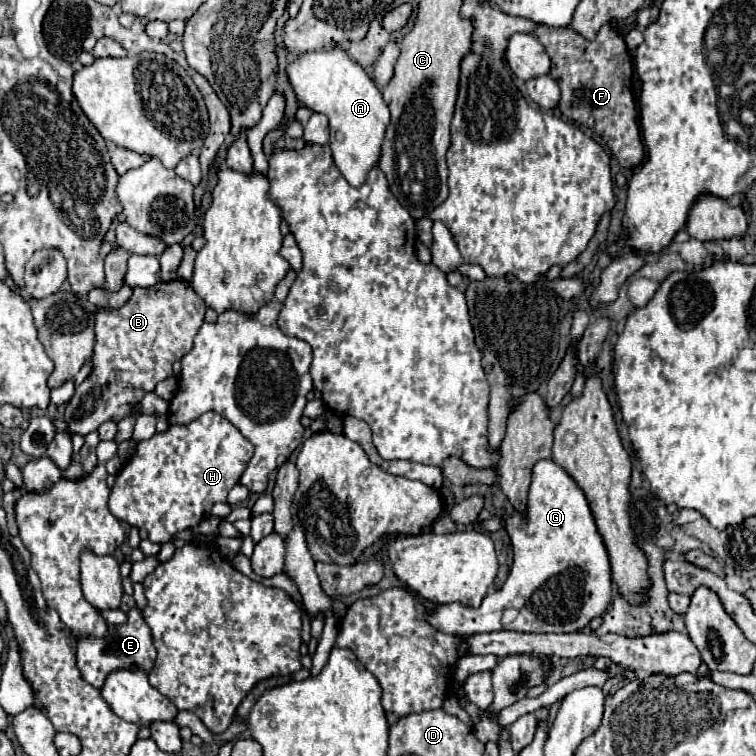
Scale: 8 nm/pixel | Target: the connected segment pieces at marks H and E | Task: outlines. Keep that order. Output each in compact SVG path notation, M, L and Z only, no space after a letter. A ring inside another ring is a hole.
M210 411L190 425L170 425L166 433L156 433L148 441L140 441L136 453L126 461L122 471L116 477L114 487L110 489L108 507L112 515L128 525L148 531L152 543L168 543L178 531L198 525L210 515L214 503L226 503L228 491L240 481L248 459L252 457L252 443L236 431L222 415Z
M138 609L128 611L128 621L124 625L110 627L110 635L104 639L88 637L80 639L76 647L76 667L80 669L80 675L86 683L100 689L104 685L104 679L108 677L108 671L116 669L144 669L150 671L156 661L156 649L152 645L152 633L144 621L144 617L138 613Z

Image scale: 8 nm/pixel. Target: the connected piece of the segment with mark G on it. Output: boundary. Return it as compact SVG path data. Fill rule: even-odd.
M544 459L536 463L532 485L528 493L528 503L524 513L512 513L504 525L514 553L514 565L506 583L490 591L480 607L470 607L462 603L448 603L436 607L428 621L448 633L456 635L474 635L474 633L490 633L490 631L522 631L522 633L578 633L582 631L594 617L604 615L606 605L612 593L612 579L610 579L610 561L604 547L604 541L598 535L592 511L582 489L576 481L552 459ZM506 609L518 609L518 615L510 623L502 623Z

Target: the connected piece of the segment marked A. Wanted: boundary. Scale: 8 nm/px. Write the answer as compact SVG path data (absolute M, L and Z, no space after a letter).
M340 47L302 55L288 67L288 77L300 105L310 107L312 111L324 111L324 115L328 115L330 147L336 167L350 185L360 187L366 181L368 171L378 165L382 141L390 123L390 111L376 83L370 79L364 67L354 63Z

